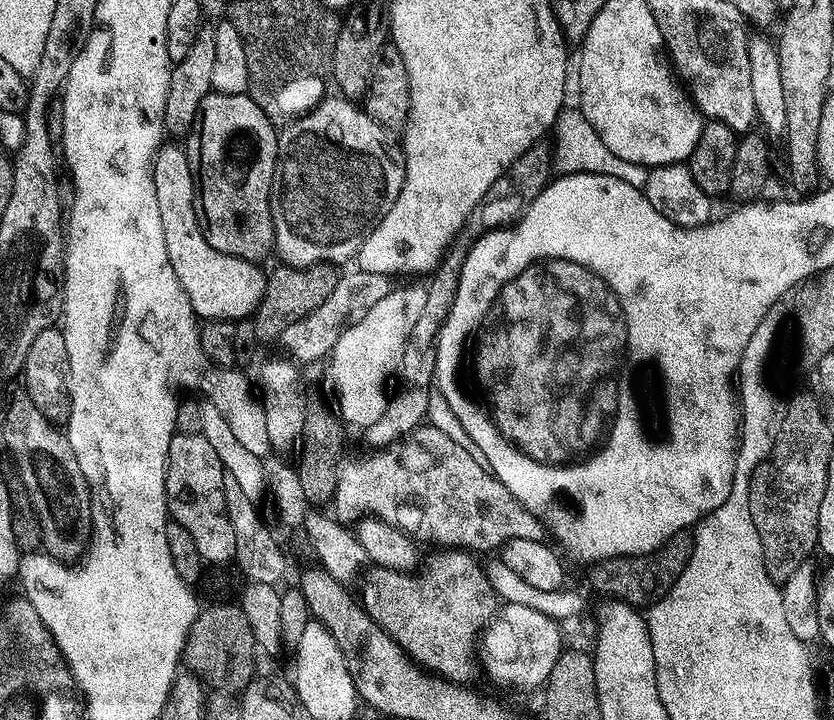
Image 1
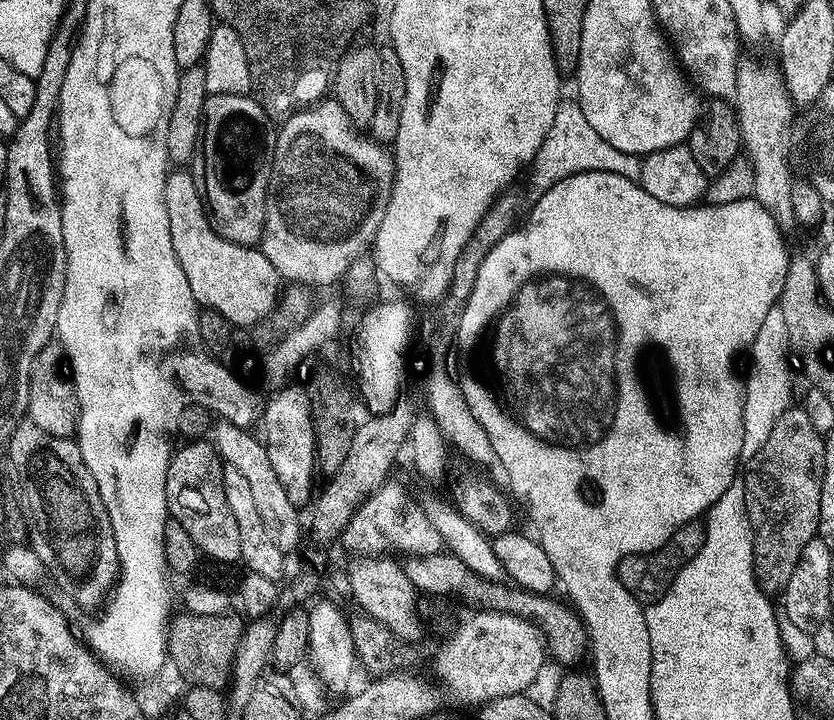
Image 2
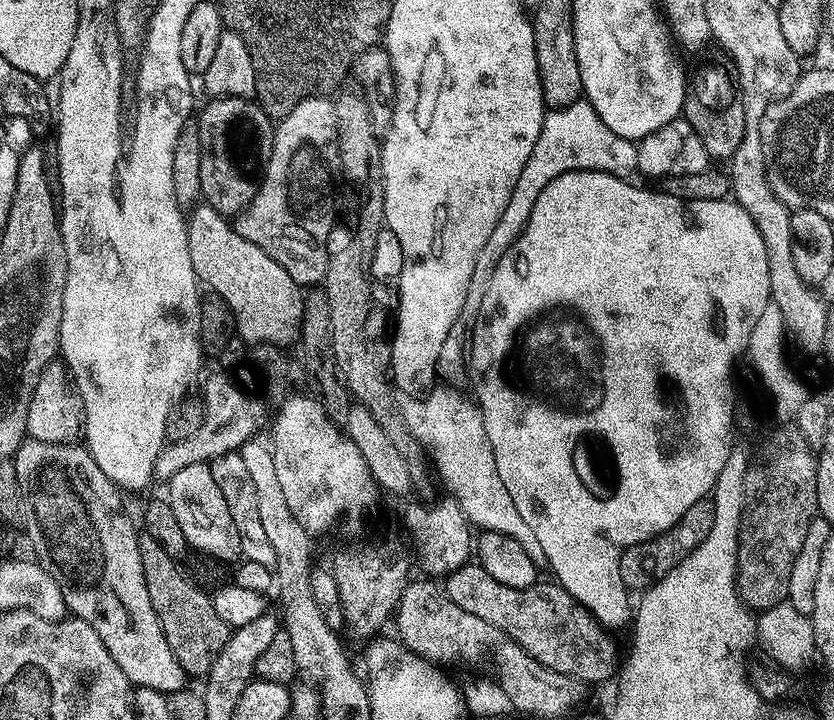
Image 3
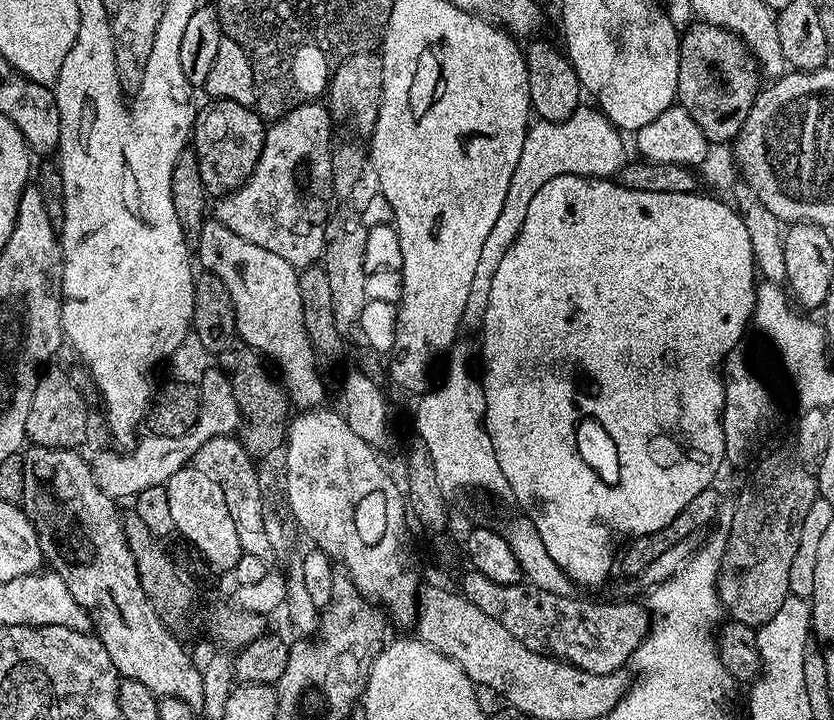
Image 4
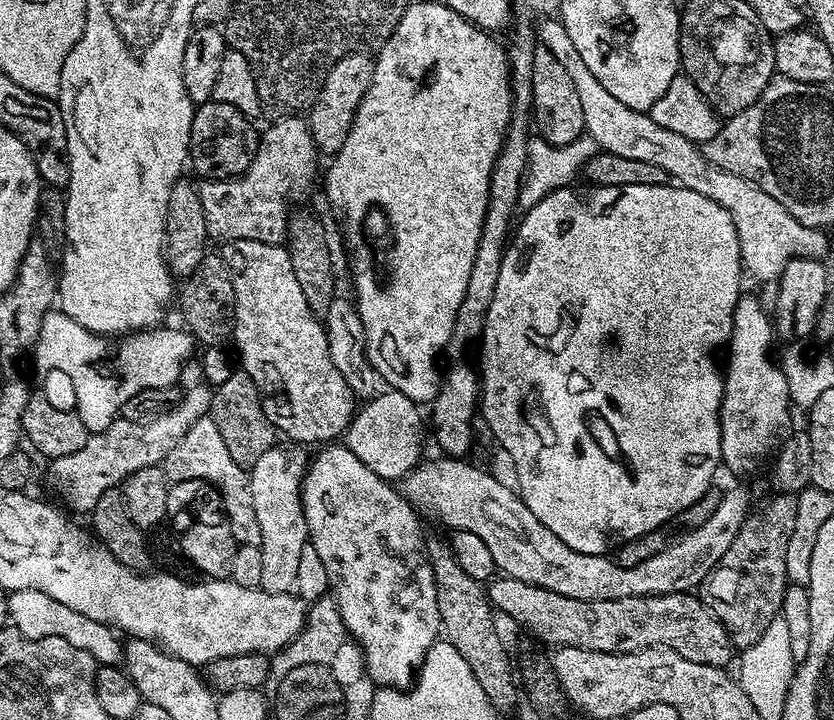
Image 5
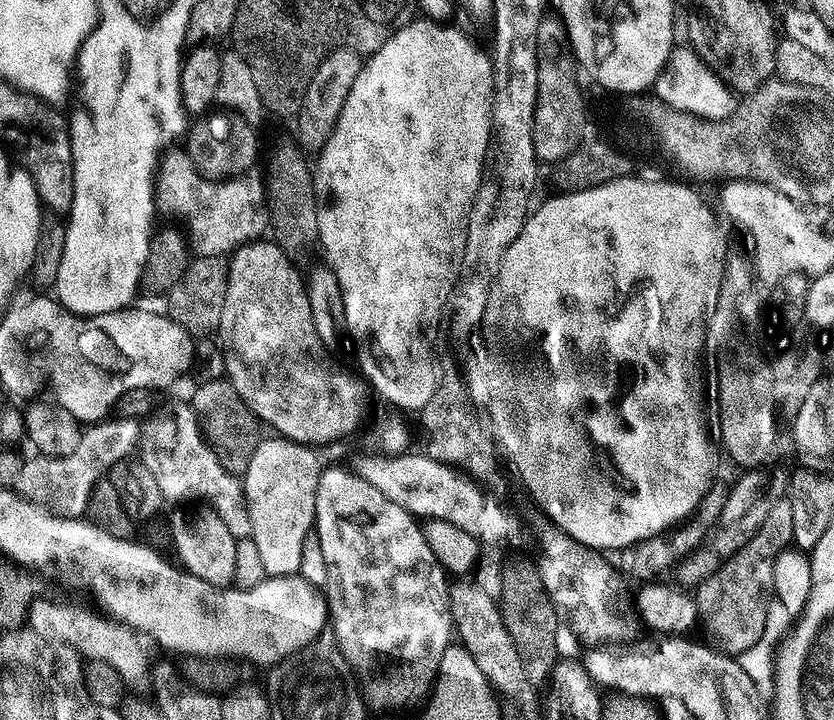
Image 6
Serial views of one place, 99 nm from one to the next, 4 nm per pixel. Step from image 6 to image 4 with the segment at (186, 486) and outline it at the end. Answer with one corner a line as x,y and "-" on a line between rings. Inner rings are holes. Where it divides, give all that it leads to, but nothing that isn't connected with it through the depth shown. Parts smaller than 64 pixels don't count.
235,435
215,436
196,451
191,467
202,470
202,474
210,474
214,482
222,486
222,494
226,494
226,506
230,506
230,518
234,518
234,526
238,530
238,542
246,552
254,554
254,558
275,561
278,551
270,544
266,534
264,513
264,488
260,485
260,476
256,473
257,461
244,449

